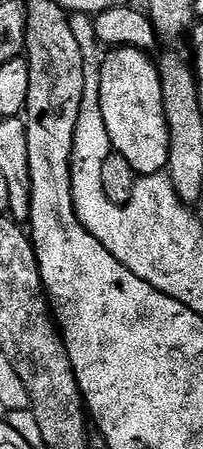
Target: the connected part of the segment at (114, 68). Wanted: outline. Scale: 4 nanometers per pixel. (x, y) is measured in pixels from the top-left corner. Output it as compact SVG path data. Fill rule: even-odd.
M114 47L103 56L100 71L100 111L113 152L128 159L139 177L163 172L170 163L170 136L164 115L162 80L155 58L140 49Z

